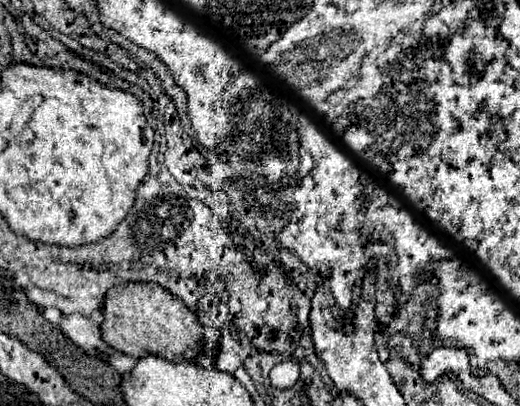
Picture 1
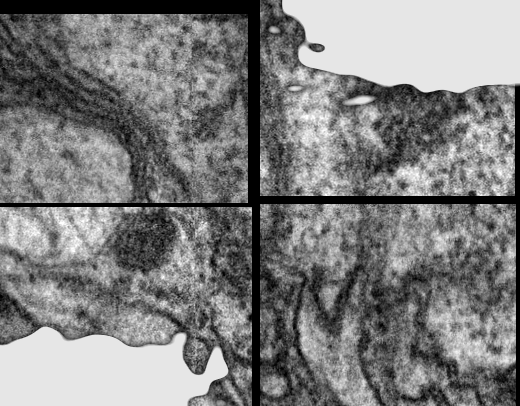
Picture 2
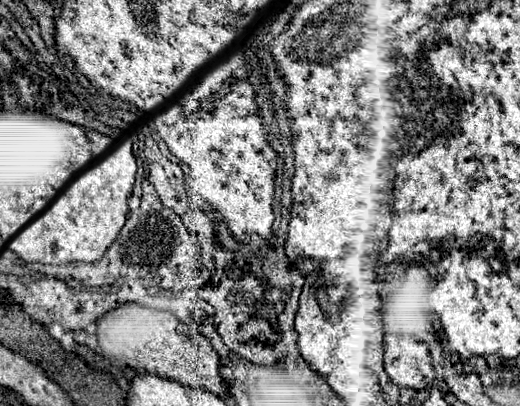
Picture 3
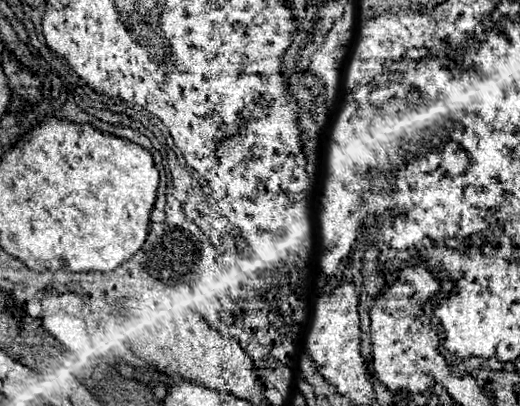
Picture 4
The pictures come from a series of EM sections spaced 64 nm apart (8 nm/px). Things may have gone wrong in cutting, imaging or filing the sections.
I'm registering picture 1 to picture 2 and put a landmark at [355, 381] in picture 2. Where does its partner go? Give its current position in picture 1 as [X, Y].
[371, 368]

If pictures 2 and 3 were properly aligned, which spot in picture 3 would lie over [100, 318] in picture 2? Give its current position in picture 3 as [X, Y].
[99, 313]

